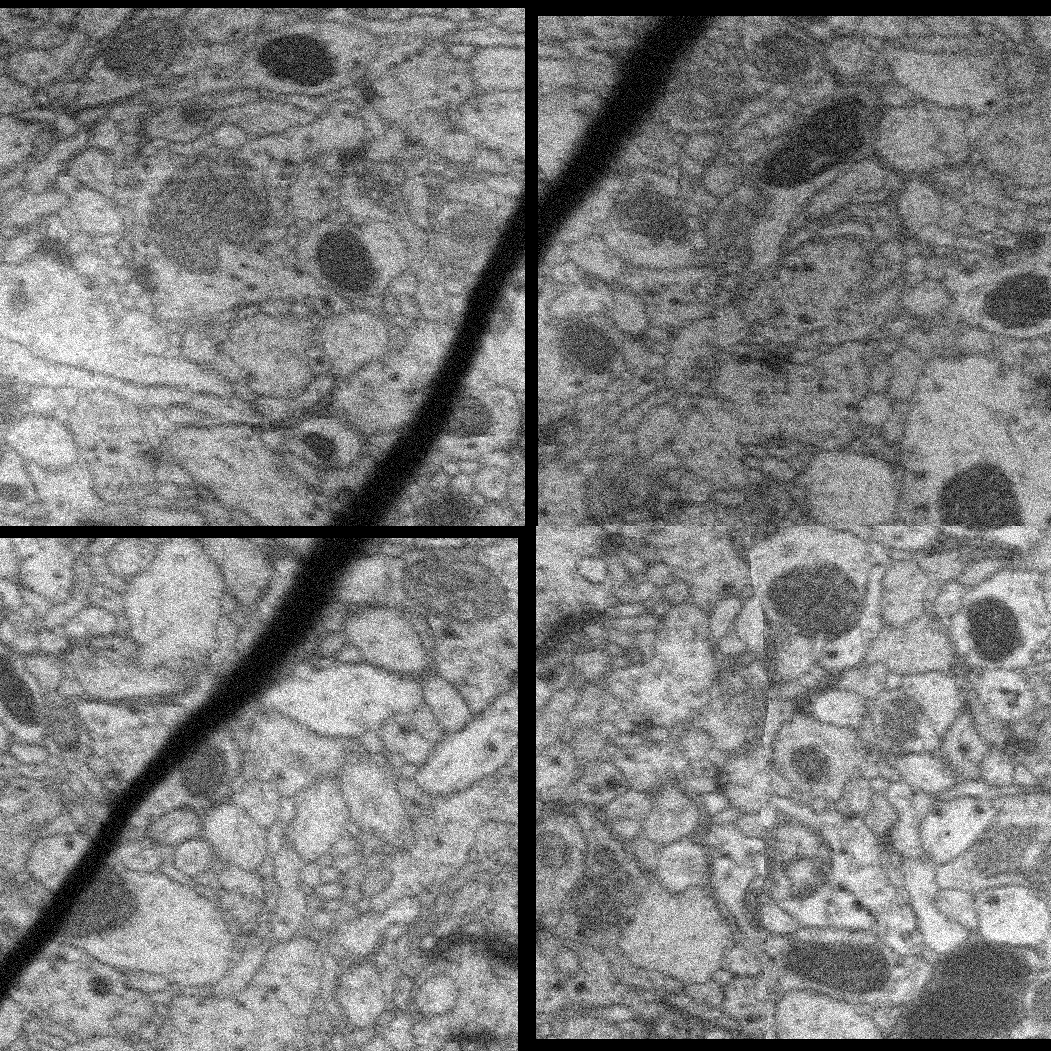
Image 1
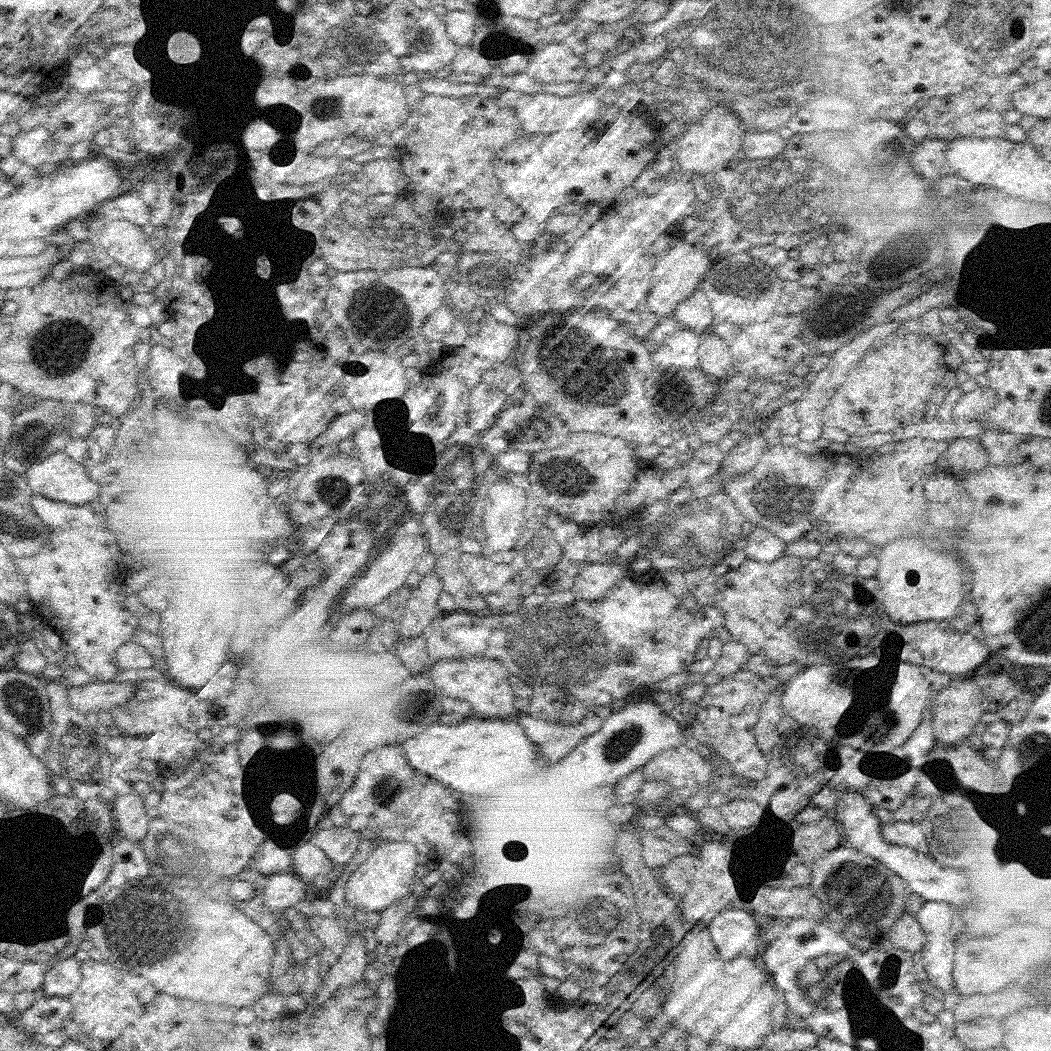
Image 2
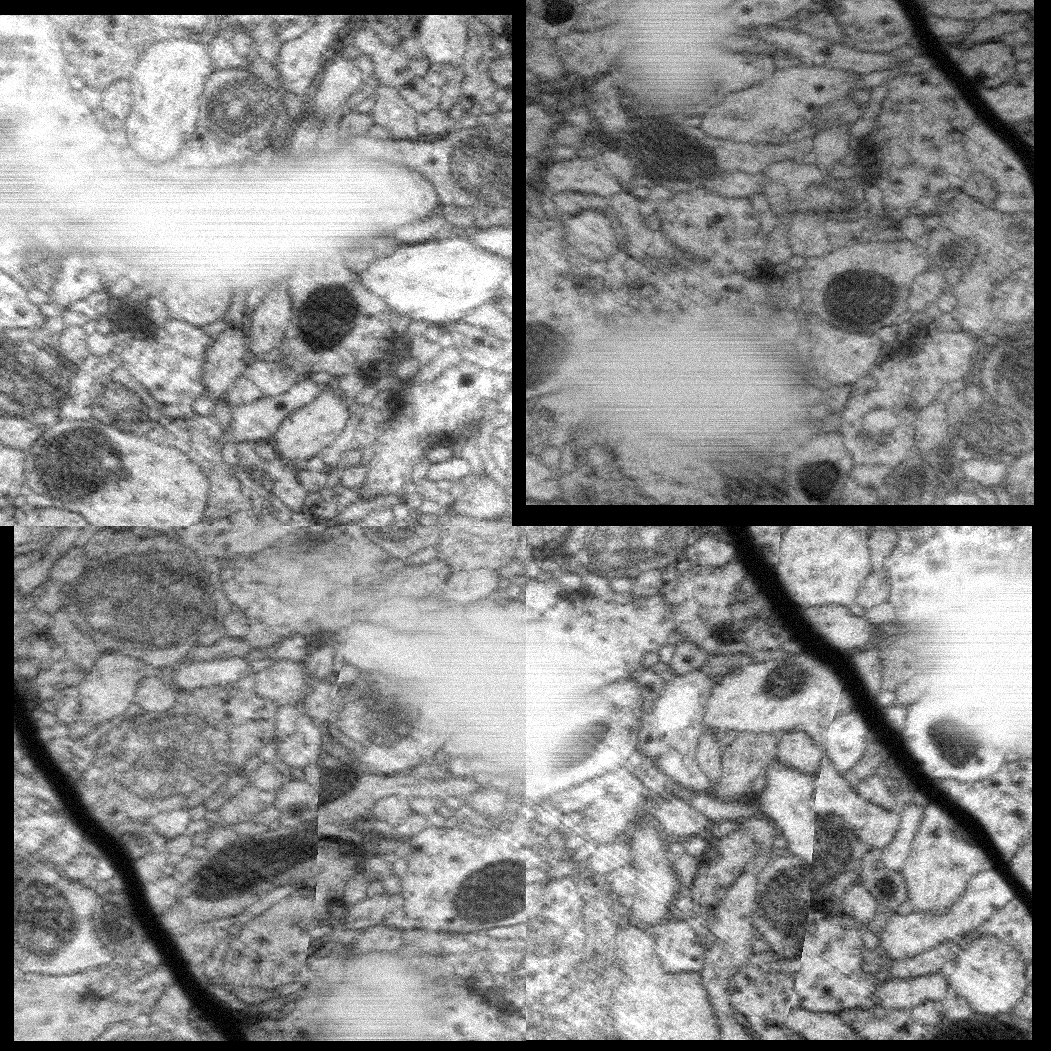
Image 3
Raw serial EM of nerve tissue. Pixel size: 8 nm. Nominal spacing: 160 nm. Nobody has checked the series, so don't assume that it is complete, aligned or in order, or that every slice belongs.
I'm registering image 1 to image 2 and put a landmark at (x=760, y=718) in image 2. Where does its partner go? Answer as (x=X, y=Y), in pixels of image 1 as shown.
(x=703, y=646)

